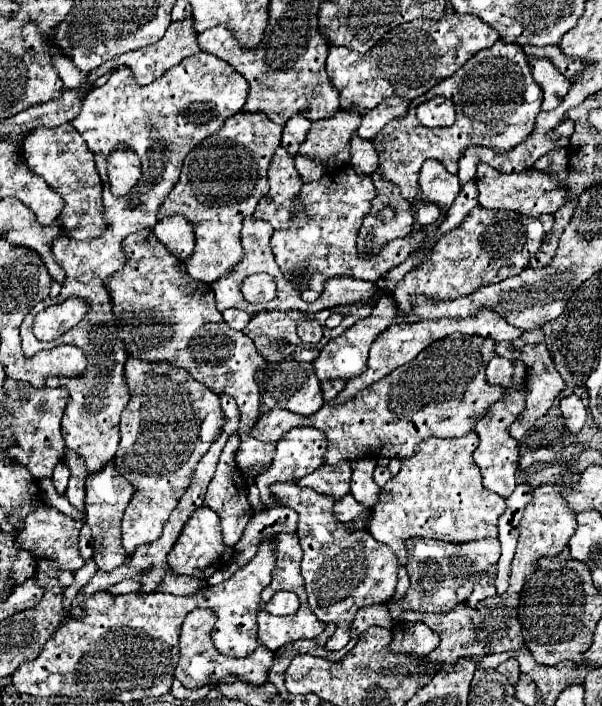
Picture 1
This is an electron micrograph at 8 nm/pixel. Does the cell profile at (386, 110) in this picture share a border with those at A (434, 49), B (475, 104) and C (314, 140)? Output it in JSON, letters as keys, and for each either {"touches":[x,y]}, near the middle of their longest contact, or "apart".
{"A":{"touches":[387,98]},"B":{"touches":[392,119]},"C":{"touches":[359,124]}}

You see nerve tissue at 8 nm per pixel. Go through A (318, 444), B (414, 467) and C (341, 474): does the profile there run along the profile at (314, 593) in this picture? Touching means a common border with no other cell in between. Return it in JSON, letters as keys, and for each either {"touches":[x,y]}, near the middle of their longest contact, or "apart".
{"A":{"touches":[276,483]},"B":{"touches":[393,553]},"C":{"touches":[315,490]}}

